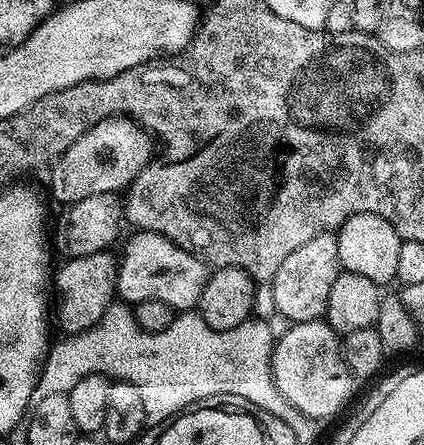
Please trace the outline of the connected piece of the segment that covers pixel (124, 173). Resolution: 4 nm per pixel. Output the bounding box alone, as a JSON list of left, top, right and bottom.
[52,116,153,206]

